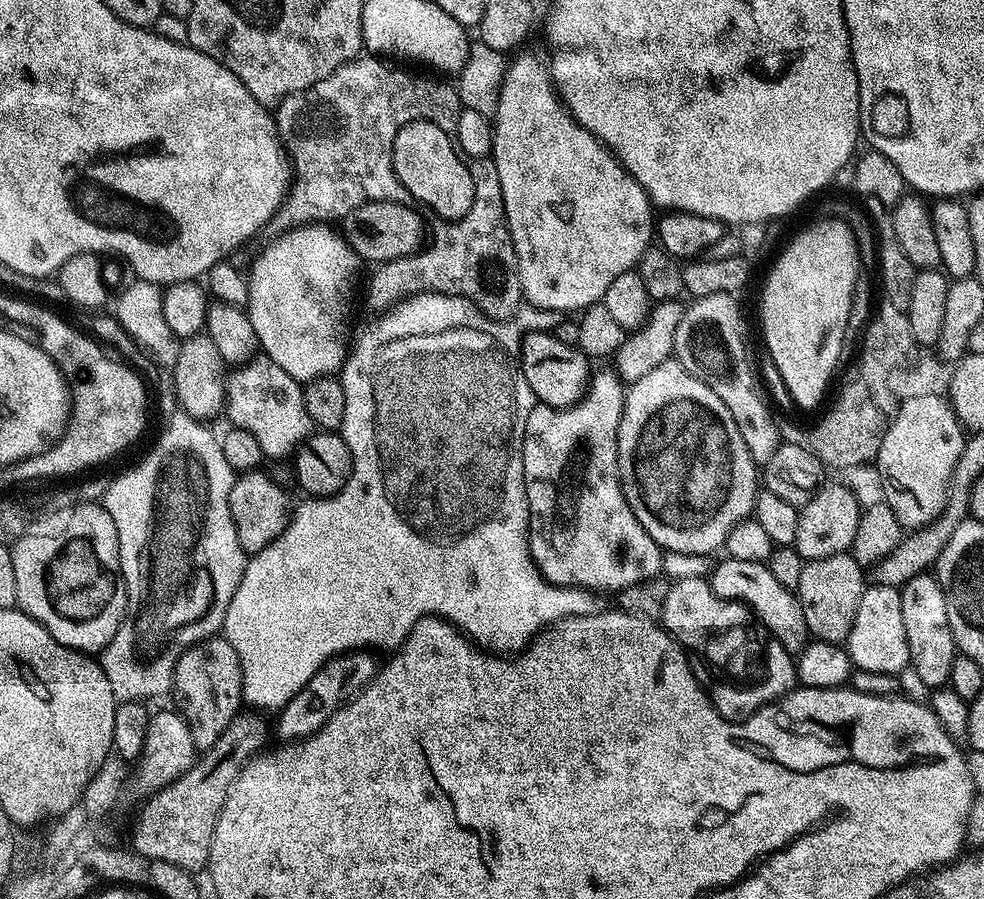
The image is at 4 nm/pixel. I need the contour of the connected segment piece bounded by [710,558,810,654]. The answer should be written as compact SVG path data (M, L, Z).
M721 559L720 564L717 563L710 573L710 583L714 594L718 594L718 598L723 600L738 600L743 602L750 609L751 615L756 616L764 623L764 628L769 633L771 639L777 640L783 648L793 654L799 654L804 647L810 642L808 635L808 627L806 626L806 618L802 614L802 606L800 600L796 597L795 591L786 586L782 586L782 582L778 582L778 578L774 578L774 574L770 574L767 563L759 564L758 562L742 562L741 560Z

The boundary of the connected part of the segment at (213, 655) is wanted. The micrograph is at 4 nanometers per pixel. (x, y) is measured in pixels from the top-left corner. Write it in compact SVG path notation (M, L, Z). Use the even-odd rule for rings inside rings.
M212 634L188 646L174 666L171 695L176 695L175 711L184 717L197 750L212 748L218 734L230 726L242 708L242 666L238 653L220 634Z

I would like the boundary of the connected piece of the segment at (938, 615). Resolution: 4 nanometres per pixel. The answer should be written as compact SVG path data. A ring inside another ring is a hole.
M925 574L910 578L900 589L902 598L902 626L906 626L906 642L910 646L908 663L928 690L945 687L950 678L950 666L957 656L956 643L950 634L950 618L946 618L946 598L935 575Z

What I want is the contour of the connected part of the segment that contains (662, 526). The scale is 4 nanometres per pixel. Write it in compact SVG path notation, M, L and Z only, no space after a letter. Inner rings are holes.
M675 358L664 360L650 374L638 378L633 384L627 385L624 393L624 409L620 415L618 426L618 438L616 439L616 464L620 467L620 485L624 491L626 502L630 510L634 510L634 518L642 522L642 530L654 538L654 542L664 552L681 552L682 554L698 554L699 556L712 556L719 553L724 547L724 539L730 534L730 530L738 522L749 519L756 507L756 493L758 491L758 465L750 458L750 450L746 450L746 442L738 434L738 426L734 426L734 418L730 418L730 410L694 374L690 374Z

